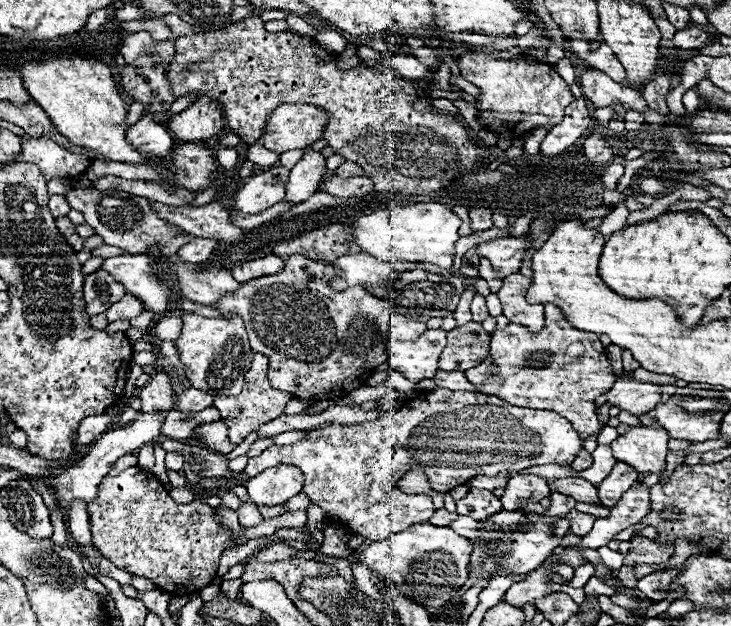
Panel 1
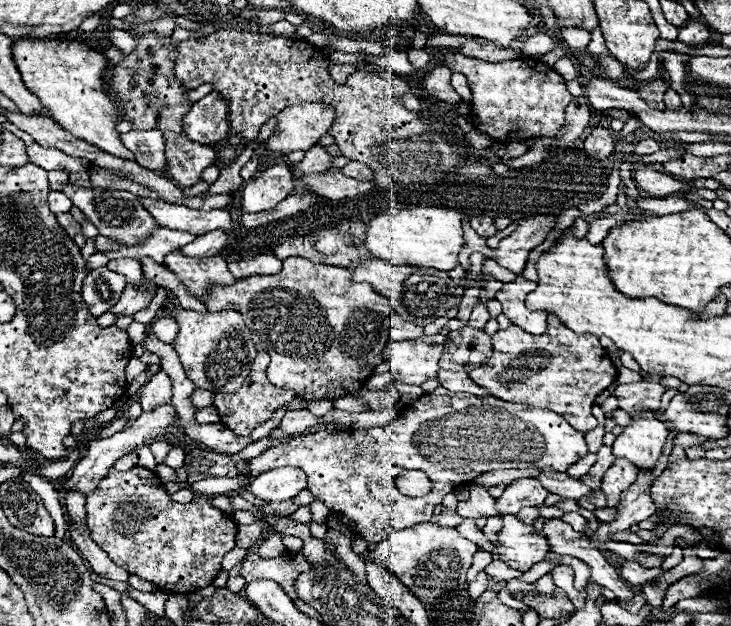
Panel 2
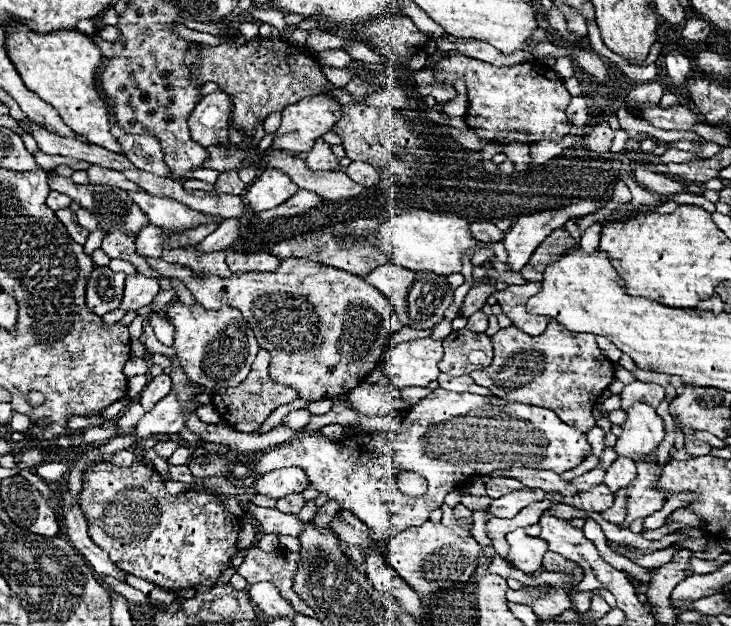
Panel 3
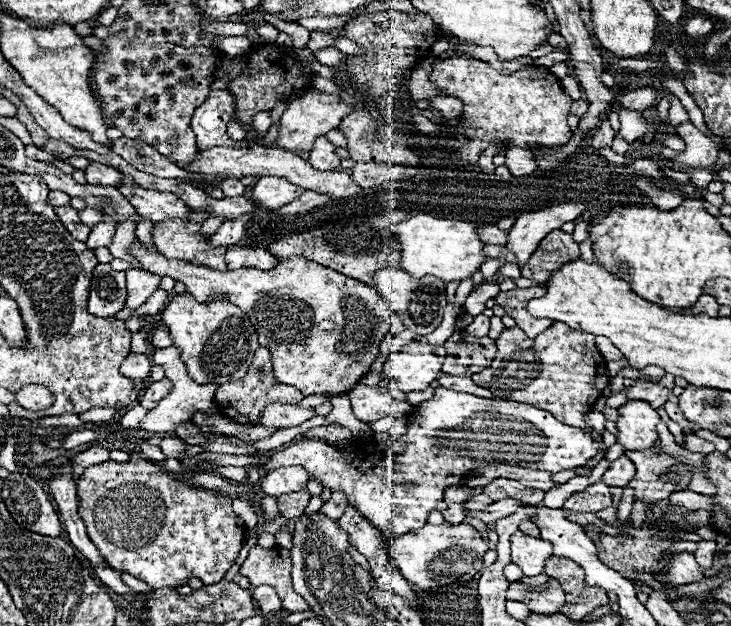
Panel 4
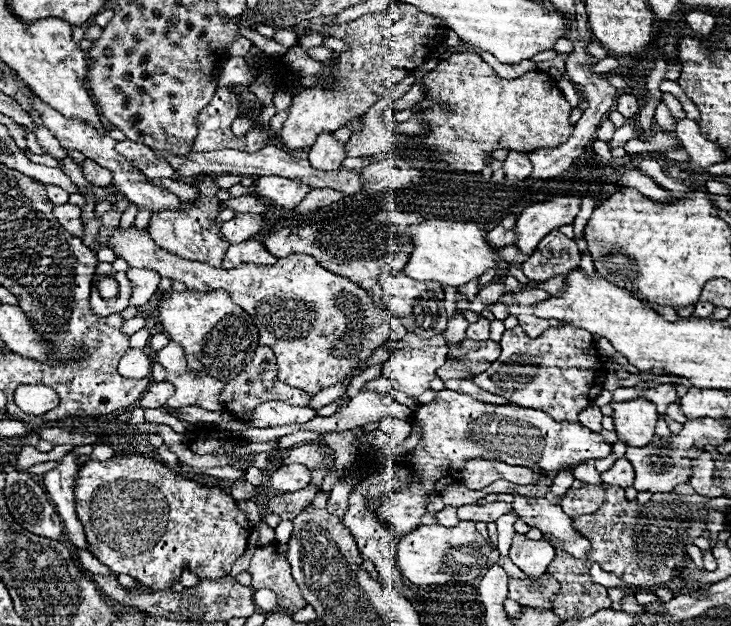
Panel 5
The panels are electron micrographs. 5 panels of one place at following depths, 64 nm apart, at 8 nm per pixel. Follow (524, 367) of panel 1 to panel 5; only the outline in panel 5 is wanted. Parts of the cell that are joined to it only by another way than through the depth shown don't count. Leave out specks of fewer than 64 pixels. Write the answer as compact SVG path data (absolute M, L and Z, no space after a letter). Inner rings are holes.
M516 326L502 334L500 346L500 358L486 372L474 376L474 384L490 394L504 396L524 408L542 410L558 422L576 422L578 412L592 404L602 392L606 372L592 334L582 328L548 328L542 338L528 338L526 332Z

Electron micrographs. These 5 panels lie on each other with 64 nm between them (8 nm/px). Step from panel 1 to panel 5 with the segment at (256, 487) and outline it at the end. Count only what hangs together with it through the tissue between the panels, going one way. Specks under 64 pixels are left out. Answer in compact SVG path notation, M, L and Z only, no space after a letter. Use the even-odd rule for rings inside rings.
M286 464L272 472L270 490L274 492L296 492L310 482L310 470L304 464Z

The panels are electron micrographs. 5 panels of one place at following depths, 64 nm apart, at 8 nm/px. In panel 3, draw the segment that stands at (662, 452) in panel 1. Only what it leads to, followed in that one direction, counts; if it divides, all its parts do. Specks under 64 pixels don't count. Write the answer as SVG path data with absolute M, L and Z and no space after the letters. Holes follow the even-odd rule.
M632 404L626 410L626 422L616 442L618 456L652 456L664 440L664 422L648 404Z

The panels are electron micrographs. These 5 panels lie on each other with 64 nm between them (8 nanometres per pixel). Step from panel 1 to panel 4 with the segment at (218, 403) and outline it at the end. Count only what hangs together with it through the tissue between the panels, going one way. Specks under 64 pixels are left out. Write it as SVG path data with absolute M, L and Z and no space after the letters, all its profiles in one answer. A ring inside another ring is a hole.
M260 346L254 354L254 360L246 372L246 376L242 380L236 382L228 382L222 384L216 390L216 402L218 402L218 410L228 416L232 422L236 424L248 424L248 426L256 426L260 420L260 412L266 404L270 402L286 402L286 404L300 404L304 400L304 394L298 392L298 388L290 388L288 384L280 384L274 378L274 368L270 362L270 350Z

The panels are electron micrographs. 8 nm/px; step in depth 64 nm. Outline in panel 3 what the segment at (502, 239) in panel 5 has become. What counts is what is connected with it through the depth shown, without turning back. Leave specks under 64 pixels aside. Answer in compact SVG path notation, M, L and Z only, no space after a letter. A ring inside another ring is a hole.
M472 222L472 236L478 240L478 242L502 242L504 238L504 232L500 228L496 228L492 222Z

